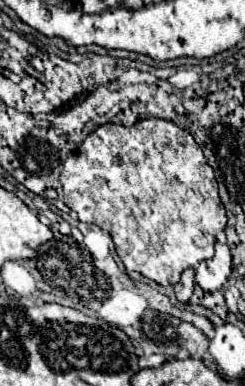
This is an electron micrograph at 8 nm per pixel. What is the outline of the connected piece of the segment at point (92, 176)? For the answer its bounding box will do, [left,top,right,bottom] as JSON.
[61,119,227,287]

